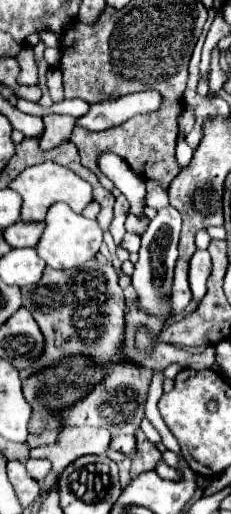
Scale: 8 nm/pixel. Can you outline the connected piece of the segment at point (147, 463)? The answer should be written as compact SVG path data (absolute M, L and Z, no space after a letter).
M142 430L136 432L136 440L138 440L138 446L136 446L136 454L134 454L134 458L132 458L130 478L136 478L136 476L142 474L142 472L154 470L154 468L156 468L156 462L160 460L158 448L144 436Z

